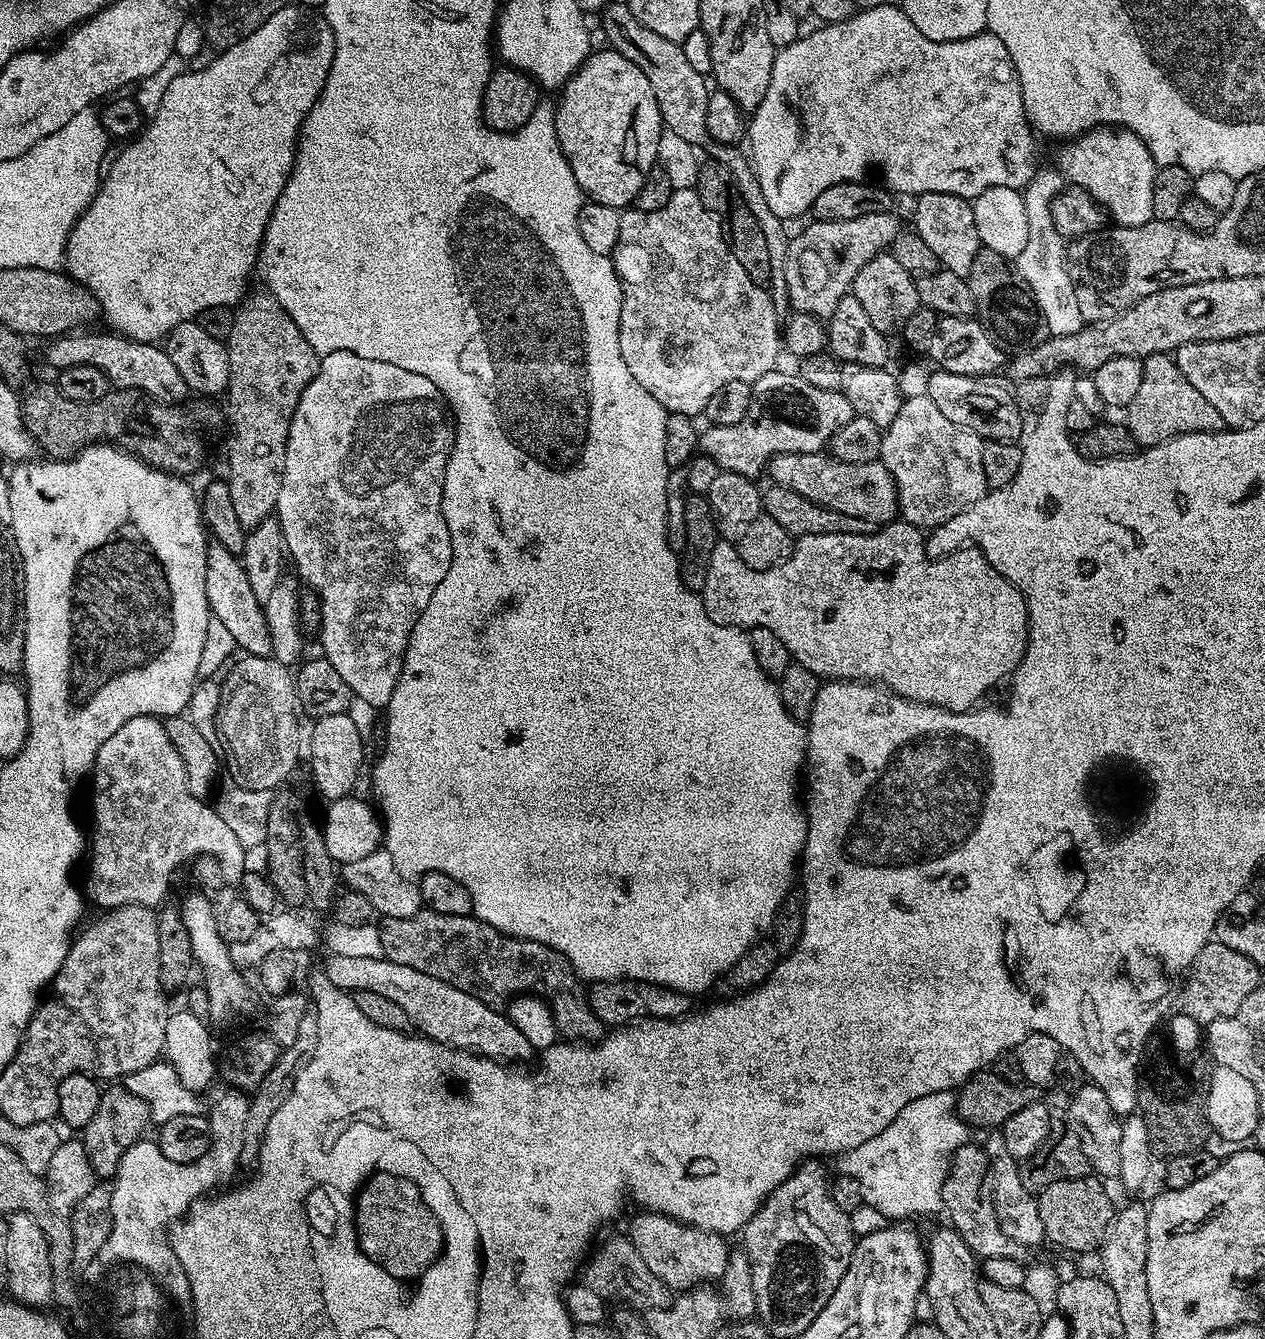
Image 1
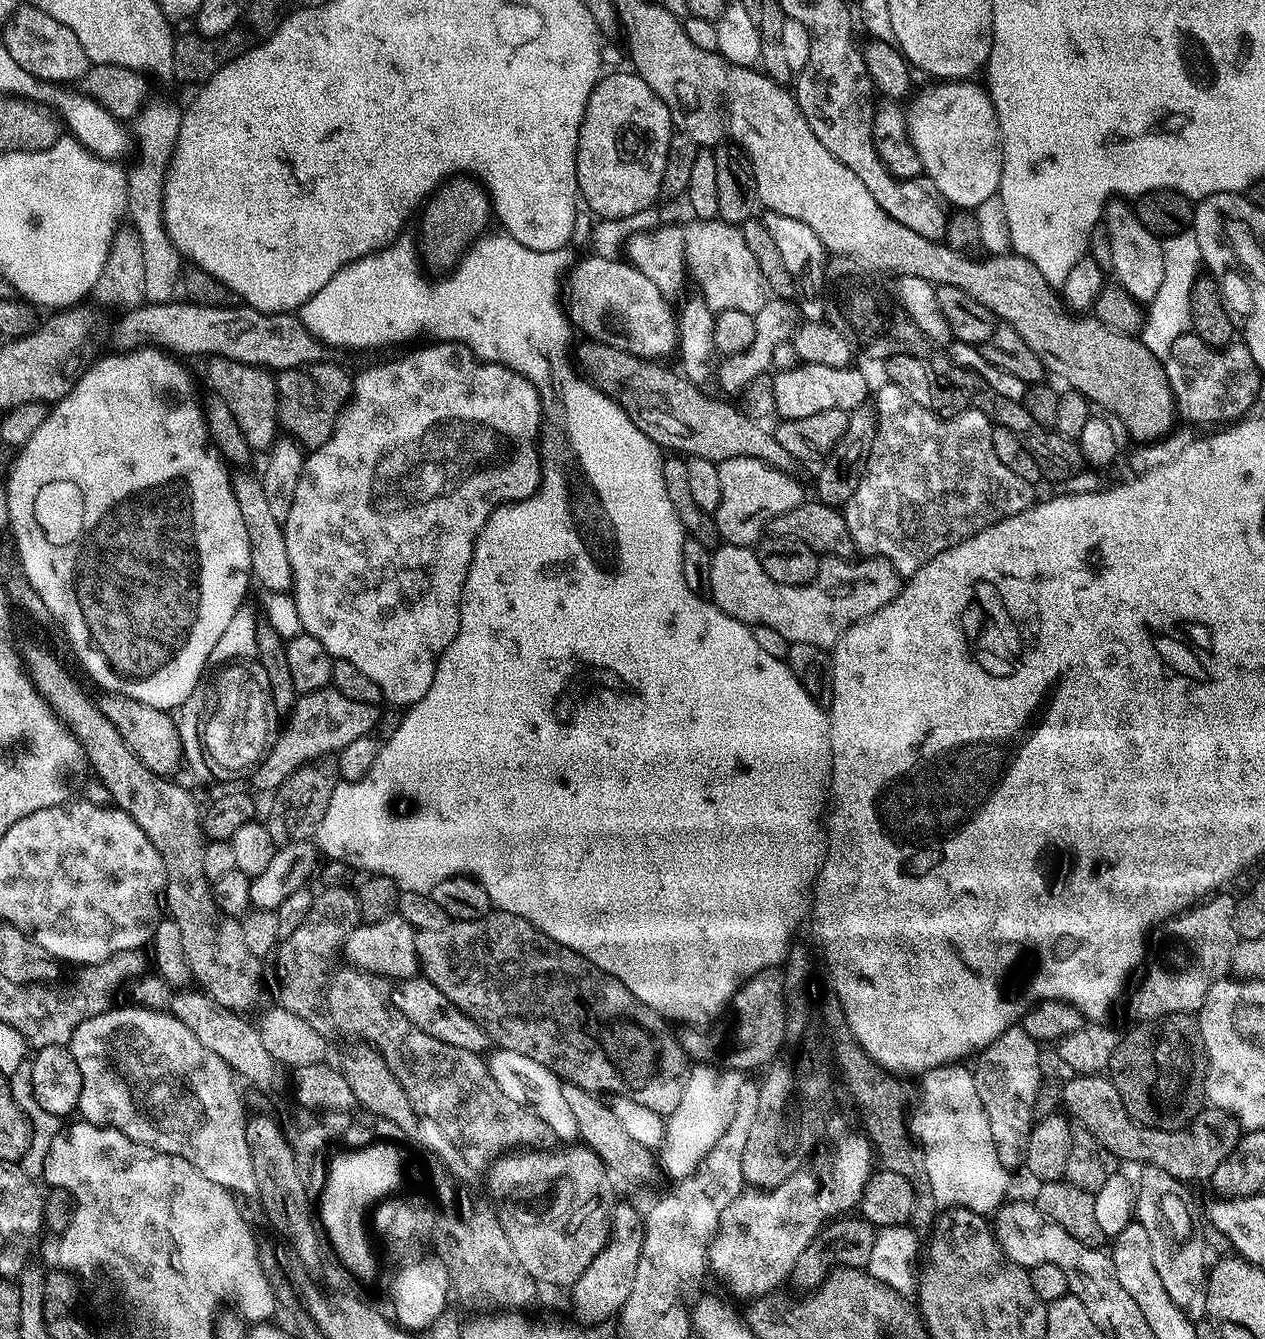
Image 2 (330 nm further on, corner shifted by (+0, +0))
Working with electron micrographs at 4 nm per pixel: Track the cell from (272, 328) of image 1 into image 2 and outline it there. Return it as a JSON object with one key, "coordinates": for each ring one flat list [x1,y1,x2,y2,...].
{"coordinates":[[328,363,309,364,307,368,285,368,276,376,276,414,279,427,308,450,322,446,332,437,336,421,340,419,341,412,352,398,353,377,348,376,346,369]]}

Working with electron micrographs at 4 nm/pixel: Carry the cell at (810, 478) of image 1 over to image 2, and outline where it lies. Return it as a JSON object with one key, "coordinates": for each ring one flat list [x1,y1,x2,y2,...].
{"coordinates":[[588,338,583,342,585,344,577,346,576,358,574,356,579,371,583,373,593,388,609,396,615,404,620,404,625,414,634,422,634,426,638,426,638,430,642,430,642,434,646,434,646,438,650,438,654,443,665,449,672,448,668,450,676,454,683,454,688,458,701,456,707,460,719,462,739,456,754,456,759,460,767,461,768,464,777,466,789,463,790,457,786,454,786,450,782,450,782,446,778,446,775,435,769,429,767,432,760,425,763,423,757,422,747,411,736,412,735,406,727,404,724,400,715,400,712,396,704,396,705,389,691,384,679,371,671,372,670,369,663,368,664,364,655,359,640,359,634,354,627,353,626,350,601,344,597,340]]}

